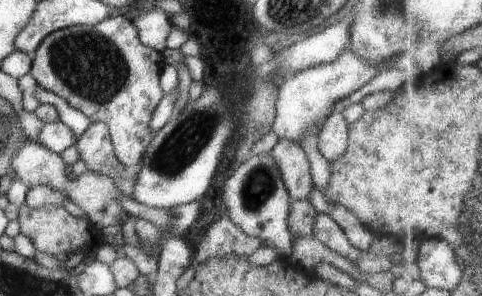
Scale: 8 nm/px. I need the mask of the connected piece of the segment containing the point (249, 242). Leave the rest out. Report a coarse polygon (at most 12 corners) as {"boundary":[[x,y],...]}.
{"boundary":[[224,212],[200,236],[192,261],[248,258],[261,245]]}

